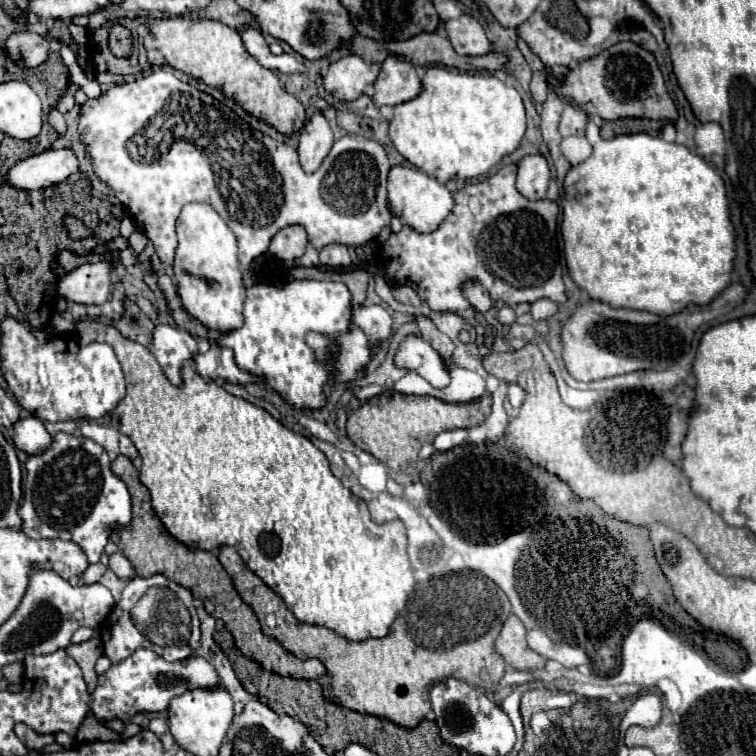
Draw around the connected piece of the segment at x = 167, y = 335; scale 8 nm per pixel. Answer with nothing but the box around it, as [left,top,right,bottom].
[151,326,199,386]

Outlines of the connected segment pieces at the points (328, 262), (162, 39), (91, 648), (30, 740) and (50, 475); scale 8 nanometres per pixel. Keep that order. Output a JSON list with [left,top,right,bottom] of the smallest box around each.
[[319,244,349,266],[145,18,305,134],[67,634,103,692],[15,724,55,750],[19,432,131,564]]

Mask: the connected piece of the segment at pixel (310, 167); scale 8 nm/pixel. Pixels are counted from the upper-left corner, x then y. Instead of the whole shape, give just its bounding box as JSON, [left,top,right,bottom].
[299,114,333,172]

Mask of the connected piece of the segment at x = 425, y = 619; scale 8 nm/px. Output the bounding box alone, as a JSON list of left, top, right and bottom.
[219,546,559,728]

